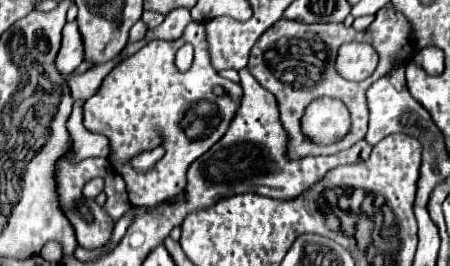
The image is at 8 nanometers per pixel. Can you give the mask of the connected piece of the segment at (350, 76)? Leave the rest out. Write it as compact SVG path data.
M348 42L338 48L336 68L338 74L346 80L360 82L372 76L376 66L378 66L378 54L366 42Z

